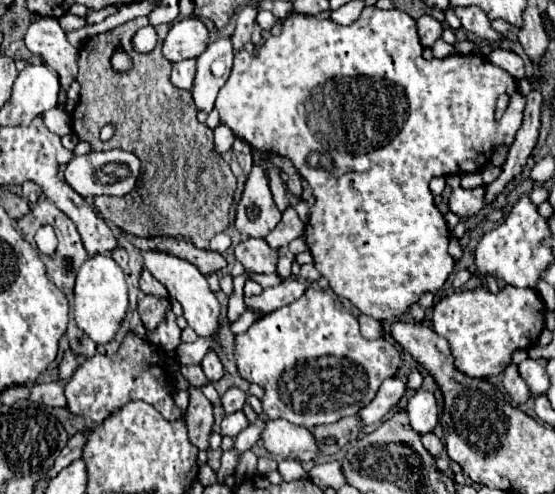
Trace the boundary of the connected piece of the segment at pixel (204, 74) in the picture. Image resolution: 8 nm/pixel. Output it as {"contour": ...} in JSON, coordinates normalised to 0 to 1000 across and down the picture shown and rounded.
{"contour":[[[396,77],[382,85],[360,113],[357,113],[357,142],[350,158],[350,211],[357,223],[378,227],[386,219],[386,202],[393,182],[404,174],[407,158],[418,142],[418,93],[414,77]]]}

